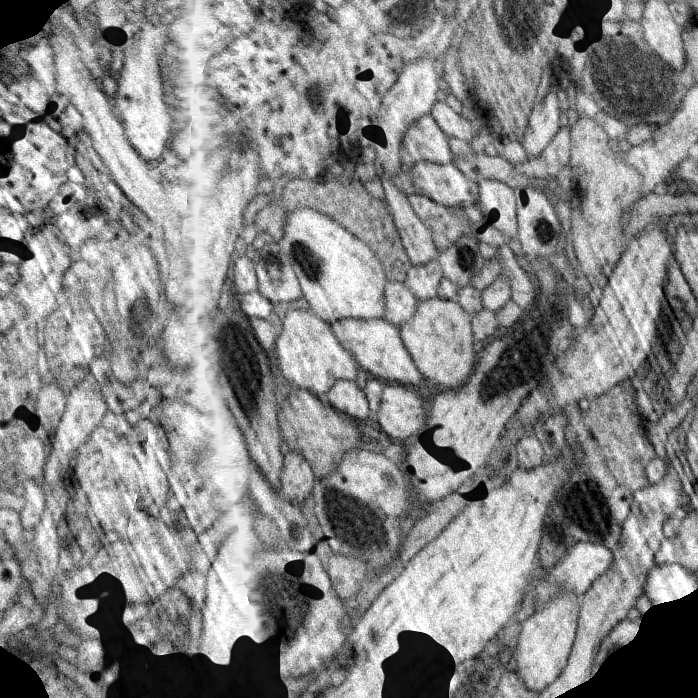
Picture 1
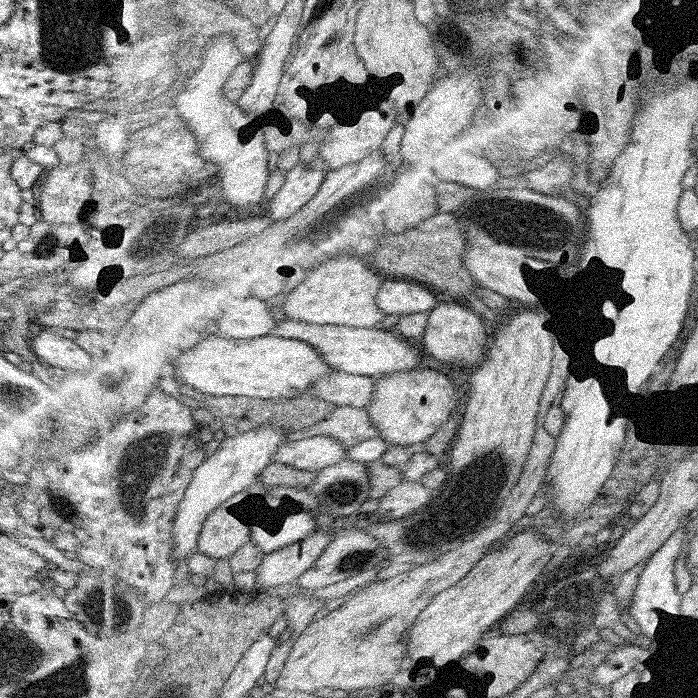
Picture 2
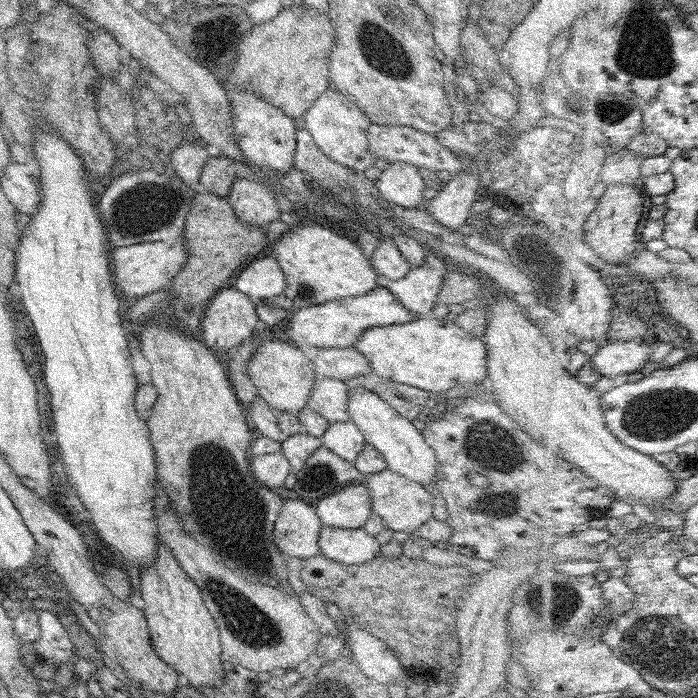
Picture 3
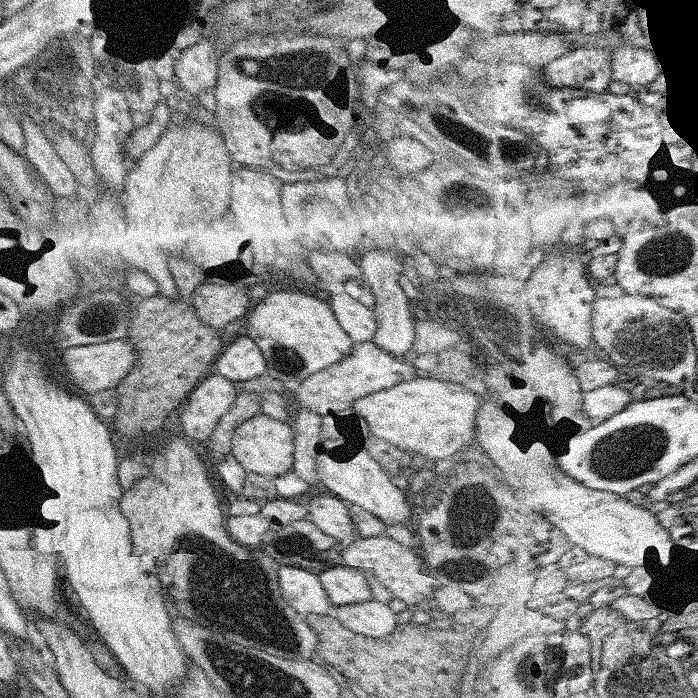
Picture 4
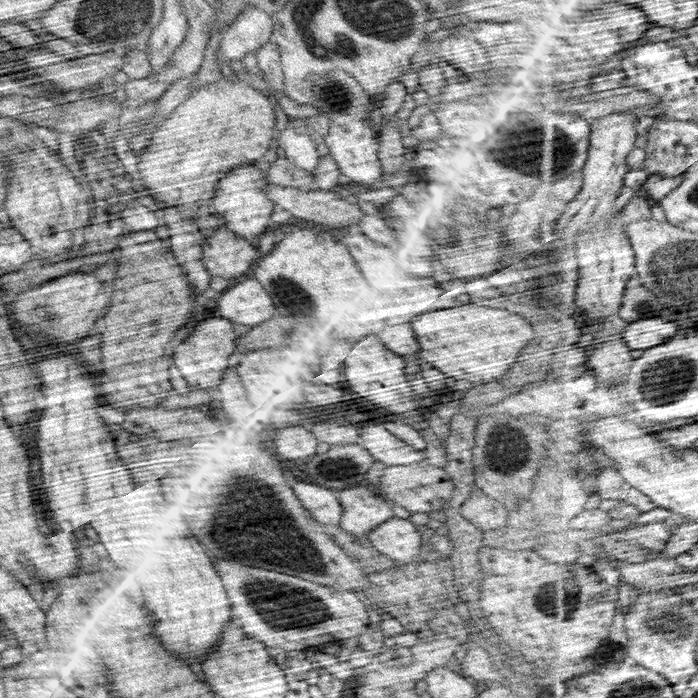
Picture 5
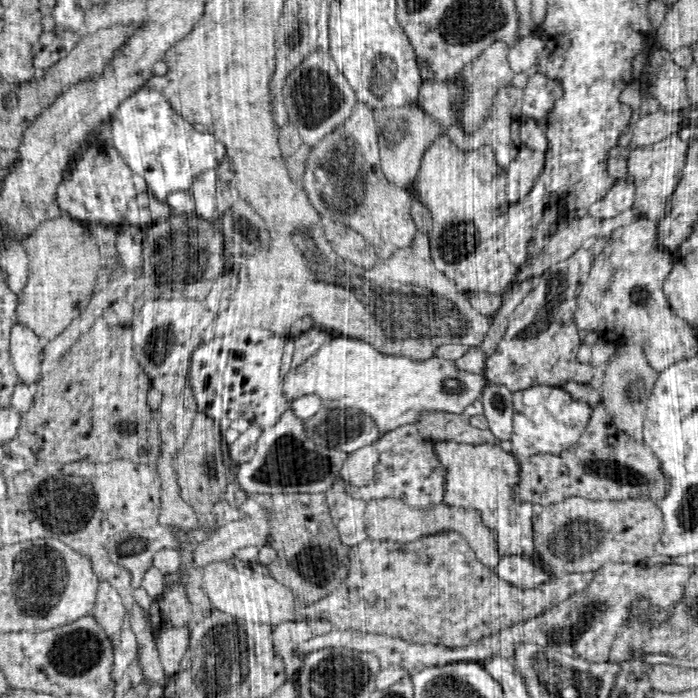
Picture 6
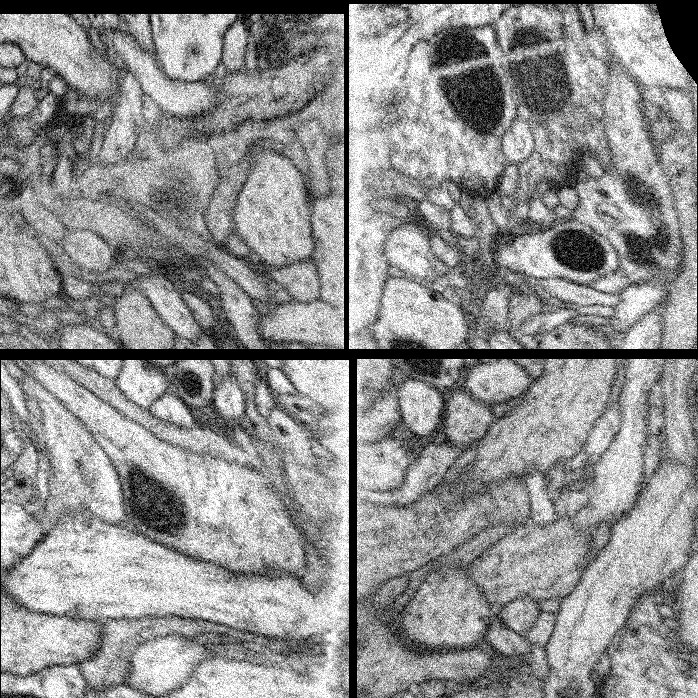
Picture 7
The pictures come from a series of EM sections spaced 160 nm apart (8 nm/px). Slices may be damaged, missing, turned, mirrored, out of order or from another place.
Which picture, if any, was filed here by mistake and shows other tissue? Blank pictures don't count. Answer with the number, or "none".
6

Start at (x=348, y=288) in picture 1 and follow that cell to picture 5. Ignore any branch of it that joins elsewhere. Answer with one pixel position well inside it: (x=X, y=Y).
(x=477, y=344)

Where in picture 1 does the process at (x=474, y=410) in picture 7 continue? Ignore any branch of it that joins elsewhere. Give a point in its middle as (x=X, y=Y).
(x=297, y=485)

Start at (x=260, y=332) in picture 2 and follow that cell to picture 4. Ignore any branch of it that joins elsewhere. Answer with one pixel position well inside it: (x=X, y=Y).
(x=395, y=329)

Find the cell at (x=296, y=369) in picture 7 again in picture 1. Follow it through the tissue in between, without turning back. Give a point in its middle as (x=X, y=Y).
(x=438, y=339)

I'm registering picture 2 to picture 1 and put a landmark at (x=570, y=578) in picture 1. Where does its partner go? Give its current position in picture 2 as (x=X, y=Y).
(x=693, y=369)

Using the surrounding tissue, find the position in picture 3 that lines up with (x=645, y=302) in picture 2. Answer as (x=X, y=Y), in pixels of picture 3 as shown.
(x=55, y=276)

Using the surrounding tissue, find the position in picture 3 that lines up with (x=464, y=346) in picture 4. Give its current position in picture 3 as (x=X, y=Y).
(x=504, y=293)

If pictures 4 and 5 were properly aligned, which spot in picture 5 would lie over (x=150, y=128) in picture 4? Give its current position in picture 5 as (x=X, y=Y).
(x=199, y=63)

